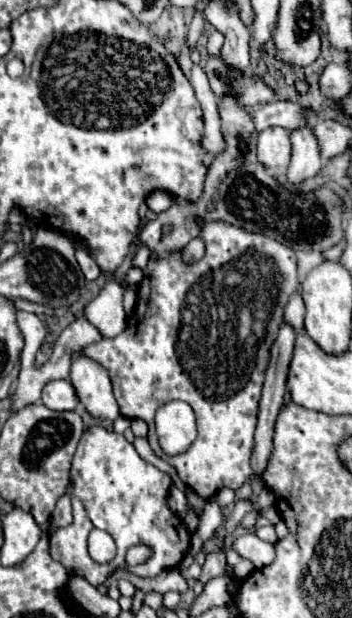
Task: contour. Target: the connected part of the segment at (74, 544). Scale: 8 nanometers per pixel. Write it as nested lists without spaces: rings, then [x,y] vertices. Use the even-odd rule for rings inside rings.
[[[105,427],[87,429],[83,433],[81,441],[79,441],[79,447],[77,447],[75,455],[73,455],[73,465],[71,465],[69,475],[71,475],[71,485],[69,485],[67,493],[71,495],[71,503],[73,503],[73,523],[69,527],[55,529],[51,533],[51,555],[59,563],[63,563],[63,567],[67,569],[69,575],[85,577],[91,585],[99,587],[125,561],[127,549],[133,547],[133,545],[139,545],[139,543],[149,545],[153,555],[145,563],[129,567],[129,571],[133,575],[155,577],[161,571],[167,571],[167,569],[177,567],[181,563],[181,559],[185,557],[185,553],[189,549],[191,533],[185,529],[183,521],[173,511],[169,511],[167,493],[169,493],[169,487],[171,487],[171,477],[167,473],[159,471],[155,465],[151,465],[145,459],[141,459],[139,453],[135,451],[133,443],[129,443],[123,435],[113,433],[113,431],[105,429]],[[93,527],[103,529],[103,531],[107,531],[113,537],[113,541],[117,545],[117,557],[113,561],[101,565],[101,563],[95,563],[89,557],[89,553],[87,553],[87,535],[89,535],[89,531]]]

